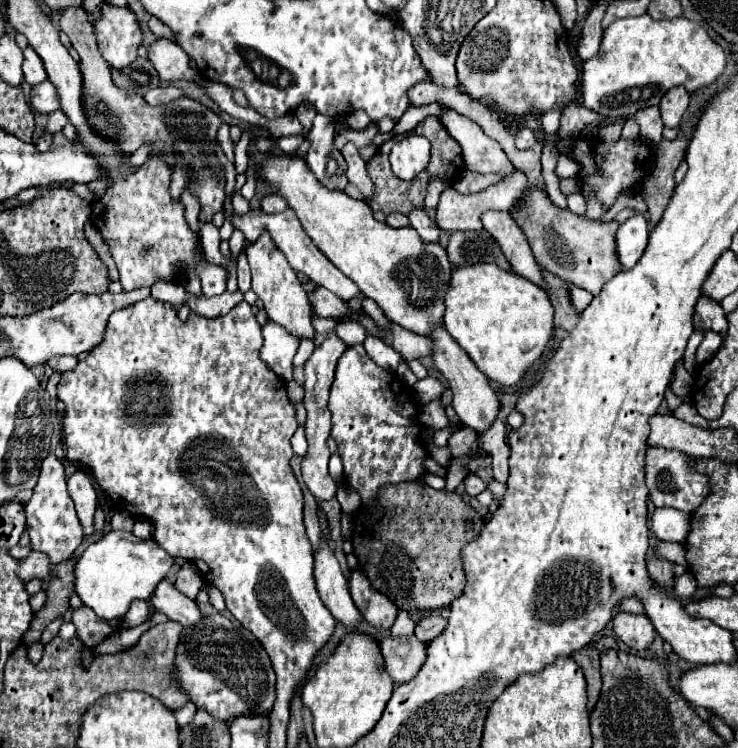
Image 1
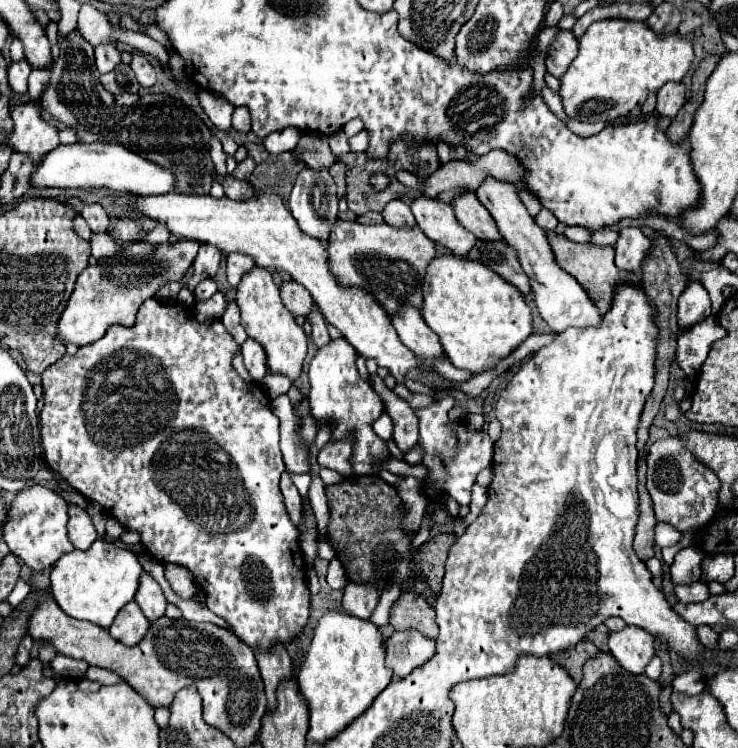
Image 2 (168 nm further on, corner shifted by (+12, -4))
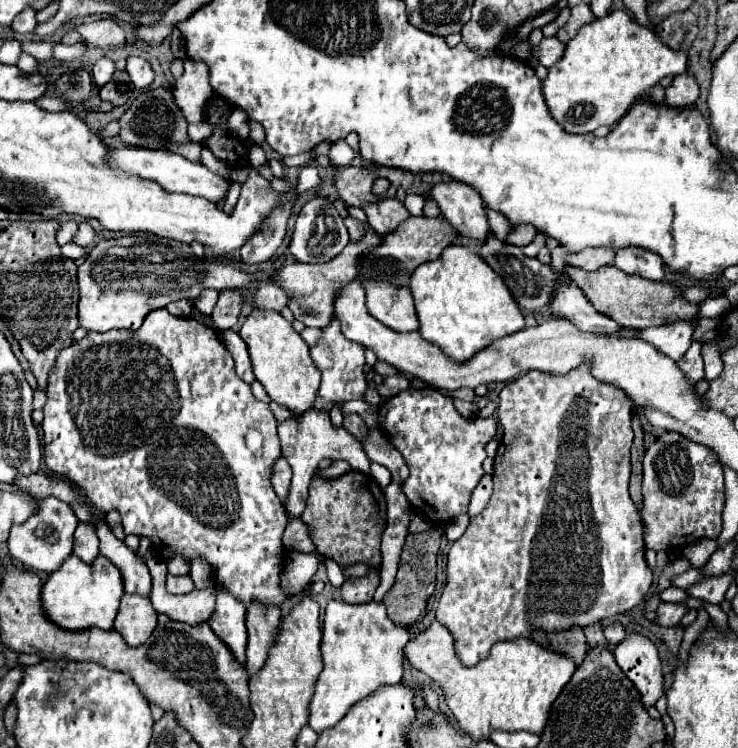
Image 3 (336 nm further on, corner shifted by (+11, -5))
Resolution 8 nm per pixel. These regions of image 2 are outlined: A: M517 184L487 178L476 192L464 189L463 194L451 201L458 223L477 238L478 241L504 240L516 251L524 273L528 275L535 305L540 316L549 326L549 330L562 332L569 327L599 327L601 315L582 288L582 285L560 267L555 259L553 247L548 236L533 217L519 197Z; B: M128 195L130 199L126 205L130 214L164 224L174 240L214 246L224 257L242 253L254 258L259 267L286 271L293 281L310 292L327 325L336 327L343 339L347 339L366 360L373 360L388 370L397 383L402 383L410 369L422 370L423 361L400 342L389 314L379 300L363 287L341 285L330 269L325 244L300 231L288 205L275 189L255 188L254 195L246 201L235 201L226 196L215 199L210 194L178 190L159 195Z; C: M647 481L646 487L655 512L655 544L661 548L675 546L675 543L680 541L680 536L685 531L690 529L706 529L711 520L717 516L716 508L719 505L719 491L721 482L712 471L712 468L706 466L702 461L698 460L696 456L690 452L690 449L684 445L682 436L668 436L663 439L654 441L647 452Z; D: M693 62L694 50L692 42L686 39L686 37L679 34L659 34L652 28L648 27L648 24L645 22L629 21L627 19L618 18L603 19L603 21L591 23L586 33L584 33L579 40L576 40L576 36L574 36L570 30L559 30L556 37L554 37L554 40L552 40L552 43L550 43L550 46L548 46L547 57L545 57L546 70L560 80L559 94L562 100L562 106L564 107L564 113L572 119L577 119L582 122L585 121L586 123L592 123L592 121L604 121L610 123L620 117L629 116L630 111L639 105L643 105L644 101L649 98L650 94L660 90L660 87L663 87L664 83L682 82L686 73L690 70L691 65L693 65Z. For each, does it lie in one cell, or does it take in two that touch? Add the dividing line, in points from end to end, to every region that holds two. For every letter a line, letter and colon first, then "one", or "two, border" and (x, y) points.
A: two, border (475, 192), (474, 194), (479, 202), (489, 212), (502, 239)
B: one
C: two, border (657, 523), (666, 522), (681, 533)
D: two, border (578, 40), (575, 56), (567, 69), (558, 77)

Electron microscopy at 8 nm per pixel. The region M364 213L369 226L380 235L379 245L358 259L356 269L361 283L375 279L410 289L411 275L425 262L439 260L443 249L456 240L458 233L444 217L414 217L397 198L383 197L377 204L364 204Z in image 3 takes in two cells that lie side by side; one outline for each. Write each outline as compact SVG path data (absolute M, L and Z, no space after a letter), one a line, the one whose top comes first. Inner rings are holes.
M383 197L377 201L377 204L364 204L362 209L367 216L369 226L377 235L393 232L399 224L411 216L404 208L404 202L399 202L397 198Z
M410 216L388 234L380 235L379 245L358 259L356 269L361 283L375 279L410 289L411 275L425 262L439 260L443 249L458 236L457 229L444 217Z

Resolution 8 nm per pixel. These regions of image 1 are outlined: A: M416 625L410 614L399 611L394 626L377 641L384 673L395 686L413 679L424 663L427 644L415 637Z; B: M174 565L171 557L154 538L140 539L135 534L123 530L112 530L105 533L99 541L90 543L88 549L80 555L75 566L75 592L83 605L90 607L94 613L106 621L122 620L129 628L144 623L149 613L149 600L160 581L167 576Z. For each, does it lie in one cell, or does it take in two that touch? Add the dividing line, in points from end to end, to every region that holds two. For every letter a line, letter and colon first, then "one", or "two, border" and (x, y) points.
A: two, border (388, 633), (397, 637), (414, 635)
B: two, border (148, 601), (136, 599), (127, 608), (122, 619)

